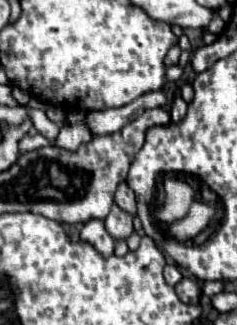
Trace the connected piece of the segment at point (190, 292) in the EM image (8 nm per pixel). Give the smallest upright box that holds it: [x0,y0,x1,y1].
[177,278,201,304]

